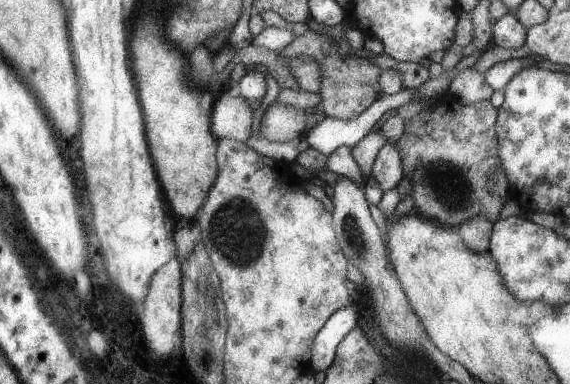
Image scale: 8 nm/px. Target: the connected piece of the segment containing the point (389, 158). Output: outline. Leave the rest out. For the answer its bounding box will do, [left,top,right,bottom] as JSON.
[371,142,403,193]

